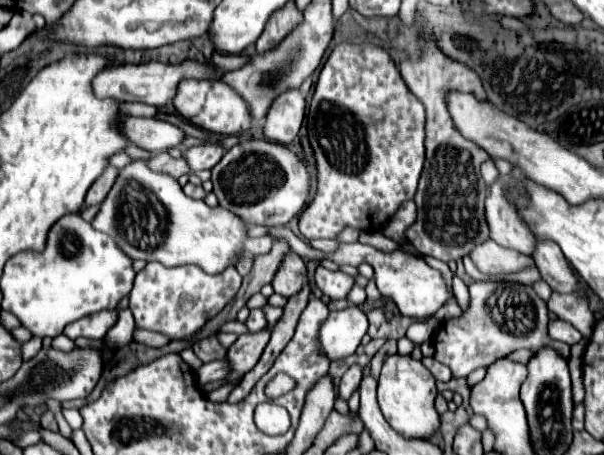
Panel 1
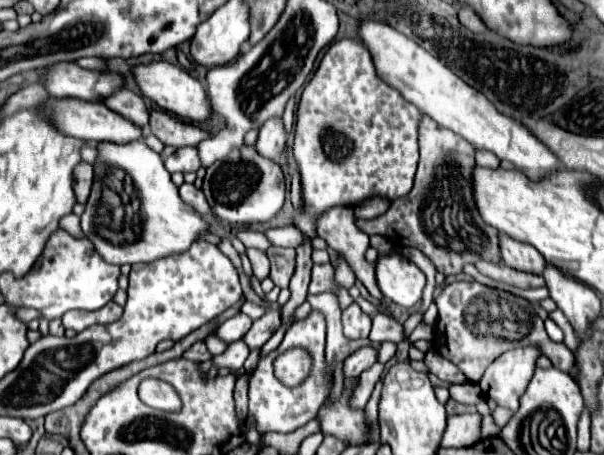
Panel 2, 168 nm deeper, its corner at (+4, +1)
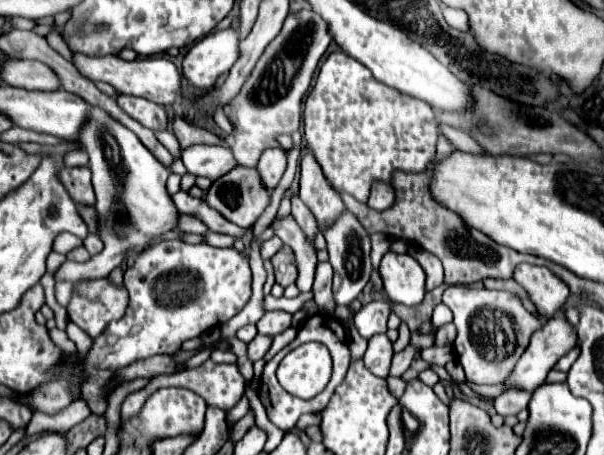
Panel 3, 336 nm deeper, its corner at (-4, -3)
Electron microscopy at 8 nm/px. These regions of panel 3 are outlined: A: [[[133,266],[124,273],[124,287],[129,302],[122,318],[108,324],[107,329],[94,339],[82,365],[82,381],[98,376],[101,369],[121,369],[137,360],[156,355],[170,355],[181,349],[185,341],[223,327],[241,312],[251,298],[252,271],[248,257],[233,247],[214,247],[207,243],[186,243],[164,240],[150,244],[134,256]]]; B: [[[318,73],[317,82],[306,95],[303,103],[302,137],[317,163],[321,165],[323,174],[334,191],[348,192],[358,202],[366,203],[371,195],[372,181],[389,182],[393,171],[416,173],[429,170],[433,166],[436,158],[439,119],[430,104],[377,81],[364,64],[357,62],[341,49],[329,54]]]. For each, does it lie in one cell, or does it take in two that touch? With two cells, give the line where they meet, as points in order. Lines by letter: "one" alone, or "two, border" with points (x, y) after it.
A: one
B: one

